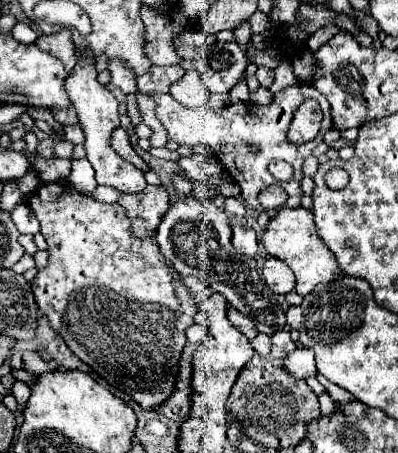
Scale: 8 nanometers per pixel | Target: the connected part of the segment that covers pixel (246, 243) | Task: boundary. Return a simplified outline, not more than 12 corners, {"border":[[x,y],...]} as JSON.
{"border":[[234,224],[234,248],[256,256],[256,232],[250,226]]}

